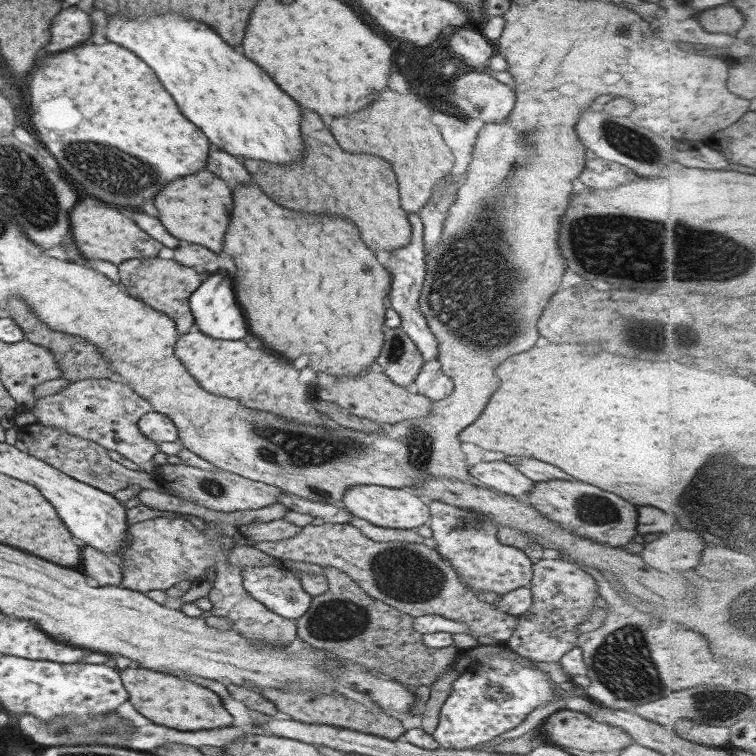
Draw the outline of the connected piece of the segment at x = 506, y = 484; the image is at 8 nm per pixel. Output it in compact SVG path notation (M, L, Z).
M483 460L472 466L469 471L474 478L489 488L496 488L513 497L519 495L525 497L536 483L506 460L491 462Z

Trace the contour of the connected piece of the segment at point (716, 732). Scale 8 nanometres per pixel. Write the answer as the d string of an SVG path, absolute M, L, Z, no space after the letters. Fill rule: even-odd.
M692 719L684 720L684 724L677 728L677 732L680 732L684 739L718 748L730 748L733 734L732 727L710 726Z

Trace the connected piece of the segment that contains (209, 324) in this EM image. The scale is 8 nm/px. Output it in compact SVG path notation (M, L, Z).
M212 276L202 286L195 290L189 298L189 307L194 315L196 327L200 332L212 336L212 338L222 338L222 340L240 340L248 334L246 320L242 316L242 310L234 298L232 290L232 280L228 276Z

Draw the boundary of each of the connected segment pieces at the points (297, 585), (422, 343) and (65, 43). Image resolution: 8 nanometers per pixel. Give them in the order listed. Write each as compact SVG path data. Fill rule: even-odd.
M278 566L243 567L243 585L252 598L278 616L297 620L311 609L312 597L306 593L299 578L288 568Z
M408 212L407 217L413 230L413 236L411 236L411 241L406 244L406 247L390 251L388 265L392 268L391 274L394 278L391 280L388 298L390 308L393 308L400 315L402 330L415 342L423 360L431 368L436 366L438 345L419 305L420 290L422 290L422 282L424 282L424 276L426 276L426 264L424 264L426 254L424 254L424 246L422 246L422 232L424 232L422 228L424 227L422 226L420 213Z
M78 8L62 10L52 22L52 40L46 46L46 50L60 52L60 50L72 48L72 46L88 40L92 34L90 20L90 15Z

